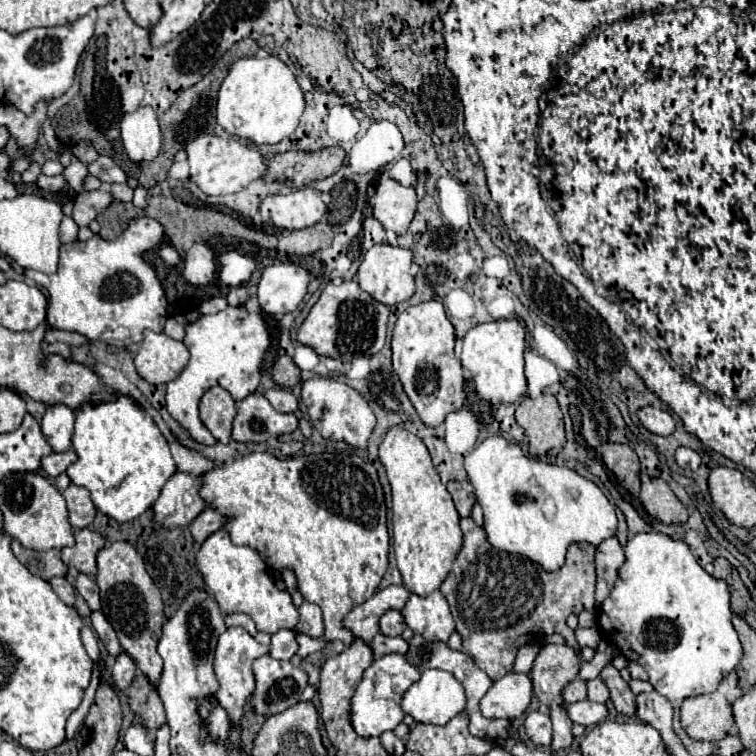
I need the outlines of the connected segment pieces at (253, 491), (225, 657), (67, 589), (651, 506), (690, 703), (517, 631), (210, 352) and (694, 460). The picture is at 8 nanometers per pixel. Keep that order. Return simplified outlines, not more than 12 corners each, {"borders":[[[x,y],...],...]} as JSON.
{"borders":[[[253,452],[203,474],[207,506],[323,610],[297,656],[389,560],[375,466]],[[241,626],[219,636],[219,690],[195,698],[203,726],[215,706],[241,728],[255,692],[253,660],[267,654]],[[65,578],[49,580],[67,606],[75,602],[75,588]],[[645,476],[639,500],[665,524],[687,508],[661,478]],[[731,672],[715,692],[683,700],[681,726],[695,740],[721,740],[741,694]],[[465,542],[441,592],[463,650],[493,680],[519,646],[595,610],[595,546],[543,572]],[[257,294],[187,324],[167,410],[203,446],[199,402],[253,394],[271,340]],[[677,448],[681,468],[697,470],[701,456],[693,448]]]}

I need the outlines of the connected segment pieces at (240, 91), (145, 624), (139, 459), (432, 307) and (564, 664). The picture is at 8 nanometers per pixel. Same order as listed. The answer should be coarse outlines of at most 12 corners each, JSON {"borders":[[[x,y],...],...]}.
{"borders":[[[277,56],[239,58],[217,124],[253,144],[291,136],[303,90]],[[129,542],[99,550],[101,610],[157,686],[159,588]],[[125,394],[77,408],[67,468],[97,510],[129,522],[175,462]],[[441,300],[409,306],[393,370],[425,426],[465,404]],[[545,644],[529,672],[535,696],[549,706],[551,750],[573,744],[563,688],[581,656],[569,644]]]}

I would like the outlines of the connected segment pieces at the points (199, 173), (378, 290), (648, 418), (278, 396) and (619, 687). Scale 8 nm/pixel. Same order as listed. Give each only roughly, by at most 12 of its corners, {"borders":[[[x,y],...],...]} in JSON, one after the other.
{"borders":[[[233,136],[187,144],[191,180],[211,196],[265,176],[265,156]],[[375,244],[359,286],[383,304],[415,294],[409,248]],[[653,406],[641,408],[639,418],[653,434],[675,432],[671,412]],[[271,388],[265,398],[279,412],[295,412],[297,398],[287,388]],[[611,664],[601,680],[611,692],[615,710],[625,716],[635,714],[635,694]]]}

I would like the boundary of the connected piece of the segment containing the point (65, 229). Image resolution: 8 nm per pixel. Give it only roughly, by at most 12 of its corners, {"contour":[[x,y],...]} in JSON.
{"contour":[[64,216],[59,229],[60,241],[77,240],[79,226]]}

